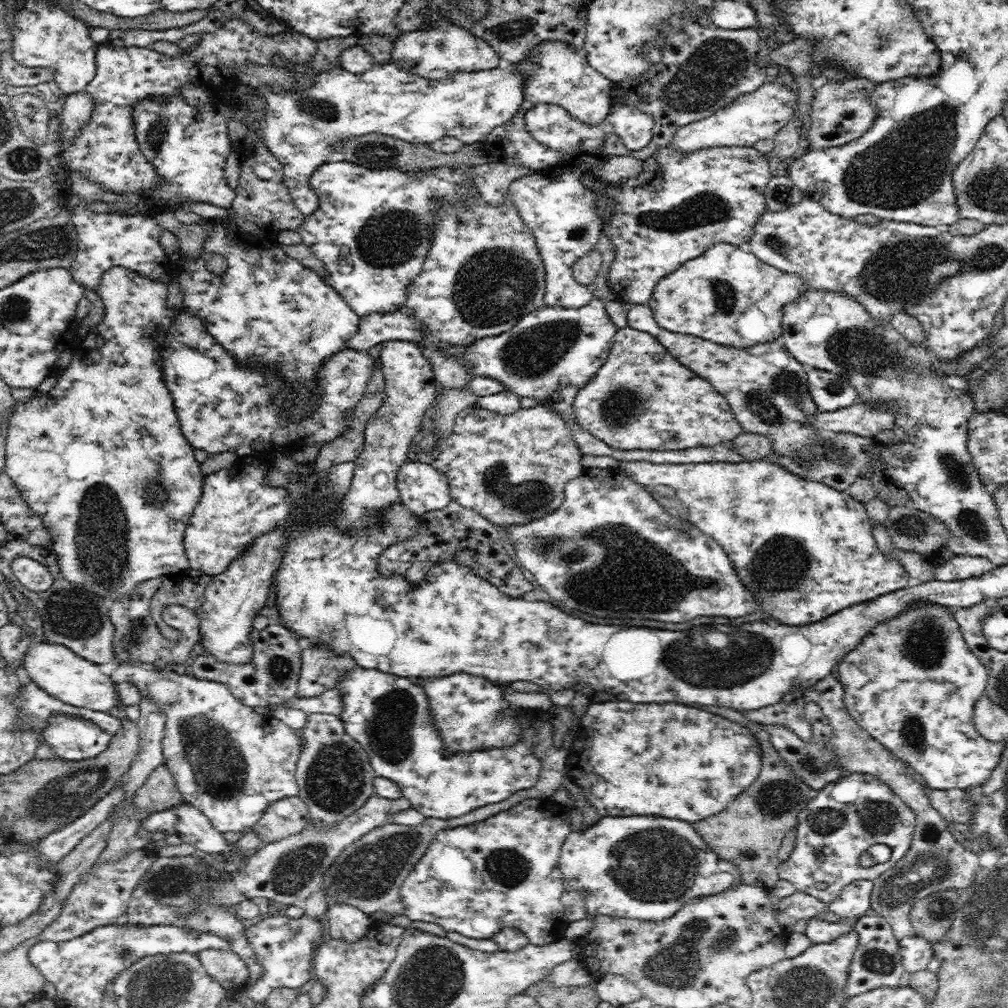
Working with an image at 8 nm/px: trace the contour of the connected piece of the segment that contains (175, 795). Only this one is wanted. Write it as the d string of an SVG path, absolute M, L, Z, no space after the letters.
M166 764L155 768L138 788L134 798L134 805L150 813L162 812L169 808L186 803L175 780Z

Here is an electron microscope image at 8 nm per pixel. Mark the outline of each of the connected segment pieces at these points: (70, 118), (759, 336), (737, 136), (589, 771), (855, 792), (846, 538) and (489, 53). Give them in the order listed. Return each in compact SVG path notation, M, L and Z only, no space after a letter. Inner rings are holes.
M88 91L75 92L67 96L60 114L61 153L70 144L74 144L82 128L92 119L94 110L94 100L91 99Z
M714 244L702 255L687 260L674 272L663 276L651 294L649 307L652 309L658 327L670 332L694 335L729 347L744 348L777 340L781 337L784 306L798 300L808 285L802 275L782 271L758 259L752 251L745 252L740 245Z
M764 82L754 92L738 96L734 102L720 108L716 114L686 124L678 130L669 144L680 152L692 152L699 148L717 146L752 147L754 142L775 139L776 134L793 118L798 106L796 94L790 87L776 82Z
M590 702L586 714L580 720L579 726L575 729L572 739L572 746L568 750L565 768L567 776L585 792L590 804L596 807L599 816L632 816L632 814L652 814L652 816L664 816L664 818L680 818L686 822L704 820L710 814L722 812L736 796L748 791L759 772L761 771L762 745L756 737L757 727L752 725L742 726L738 722L732 722L724 716L716 716L708 710L684 706L684 704L632 704L632 702Z
M856 772L842 776L838 781L828 783L822 790L814 792L807 802L806 808L798 813L795 826L795 845L789 858L780 864L779 876L791 882L796 890L812 895L828 905L829 902L840 896L840 892L848 884L862 879L876 881L883 872L893 867L898 860L902 860L911 847L914 827L914 811L877 776ZM873 844L889 846L892 857L885 863L862 868L859 864L860 855ZM818 882L826 882L828 886L822 890L816 886Z
M772 458L756 459L752 461L742 461L738 463L730 462L701 462L688 464L672 464L662 463L656 464L646 461L619 461L619 467L634 482L644 485L648 488L664 484L670 486L676 491L677 502L689 508L688 522L691 526L697 526L706 536L712 537L725 551L734 563L736 571L740 572L740 578L744 580L744 584L748 586L748 590L752 590L758 598L758 603L762 606L762 612L772 614L776 620L784 622L784 624L806 625L819 622L832 616L836 612L844 608L852 607L854 604L861 604L883 596L908 586L910 578L909 572L903 567L903 564L895 556L886 556L879 551L876 541L873 537L873 524L868 518L864 503L856 500L850 493L849 487L846 490L836 490L828 486L826 483L800 478L785 468L780 463L775 462Z
M432 16L428 28L403 33L393 41L392 58L406 71L426 79L440 80L455 72L485 71L496 68L501 62L498 53L484 40L476 38L468 29L452 24L447 18Z

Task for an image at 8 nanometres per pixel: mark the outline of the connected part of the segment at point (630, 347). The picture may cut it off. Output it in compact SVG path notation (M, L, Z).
M630 325L624 326L616 331L614 340L612 340L612 346L610 352L608 353L608 358L596 372L596 376L586 383L583 387L578 389L576 396L573 400L573 411L578 421L578 424L583 428L592 433L598 440L605 442L610 448L614 450L652 450L652 451L666 451L666 450L676 450L684 448L694 448L694 447L707 447L714 446L720 443L729 443L734 440L739 434L743 433L742 425L738 423L732 409L730 408L730 403L712 386L708 380L697 376L693 370L690 370L687 366L680 364L680 361L676 360L676 357L663 345L660 341L656 339L655 336L648 332L638 331L635 328L630 327Z

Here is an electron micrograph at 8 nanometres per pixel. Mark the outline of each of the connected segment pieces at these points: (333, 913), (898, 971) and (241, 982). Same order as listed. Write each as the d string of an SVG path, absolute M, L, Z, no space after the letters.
M348 904L329 905L326 918L330 923L330 936L346 942L362 940L373 924L369 914Z
M868 913L857 919L854 930L860 938L846 980L846 996L856 996L880 987L908 986L911 974L902 964L899 941L894 938L889 922L882 916Z
M207 948L196 954L206 972L229 993L244 989L249 972L246 963L228 949Z

